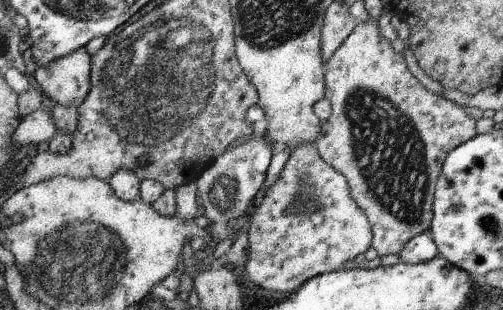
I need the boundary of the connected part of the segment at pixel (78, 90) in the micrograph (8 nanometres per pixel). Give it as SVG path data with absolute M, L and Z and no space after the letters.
M79 48L54 64L38 67L35 76L47 96L63 106L78 108L90 93L92 64L93 57L86 48Z

